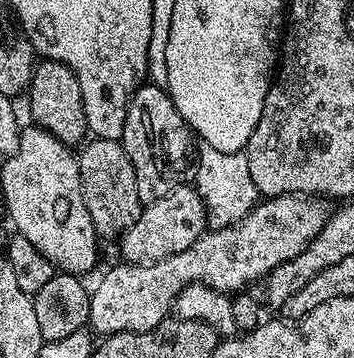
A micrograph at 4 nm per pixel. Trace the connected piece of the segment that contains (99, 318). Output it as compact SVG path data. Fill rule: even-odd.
M290 193L289 195L281 195L280 197L269 197L260 200L254 209L239 220L236 225L224 225L222 227L214 228L212 231L204 232L203 236L198 237L193 243L193 247L185 247L185 251L177 251L177 255L169 255L160 261L154 261L148 265L133 265L130 263L118 263L103 278L99 281L99 286L96 289L90 290L91 295L91 320L89 322L90 328L99 335L110 335L112 333L140 333L141 331L153 331L153 327L157 327L163 321L167 320L169 314L174 310L175 300L177 295L181 295L181 291L185 291L187 285L208 285L216 289L218 293L225 293L228 295L234 294L236 291L246 290L251 287L255 280L266 278L267 274L273 271L273 267L277 267L281 263L285 263L289 259L293 259L293 255L301 255L301 251L305 251L305 247L317 235L317 231L321 231L321 227L325 225L327 220L331 218L333 209L332 206L327 206L328 202L319 195L300 195L298 193Z

